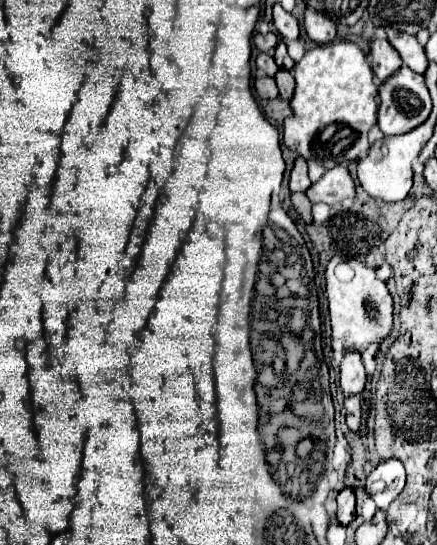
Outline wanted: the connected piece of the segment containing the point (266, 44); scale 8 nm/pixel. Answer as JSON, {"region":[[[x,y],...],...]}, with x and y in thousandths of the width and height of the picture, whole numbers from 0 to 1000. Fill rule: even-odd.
{"region":[[[588,61],[588,64],[584,64],[584,86],[588,86],[593,94],[620,97],[620,94],[634,86],[634,79],[638,79],[638,72],[634,72],[629,61],[611,61],[611,64]]]}

